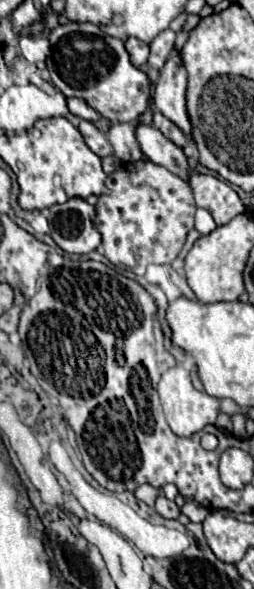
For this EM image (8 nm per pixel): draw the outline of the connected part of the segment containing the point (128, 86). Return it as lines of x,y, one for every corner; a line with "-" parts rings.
66,23
50,33
52,53
46,59
52,83
66,97
80,97
92,109
112,123
132,121
148,109
150,99
150,79
148,75
130,63
130,57
124,49
124,43
116,37
110,37
92,23

